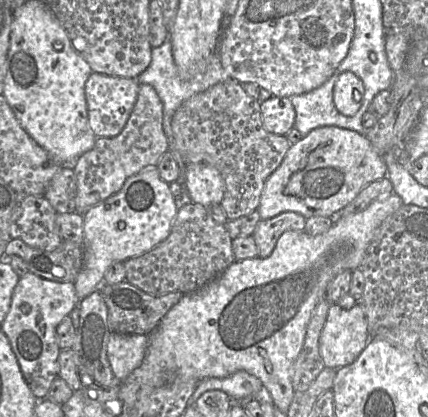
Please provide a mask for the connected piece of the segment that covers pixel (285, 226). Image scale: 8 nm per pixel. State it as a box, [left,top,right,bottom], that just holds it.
[252,211,306,257]

